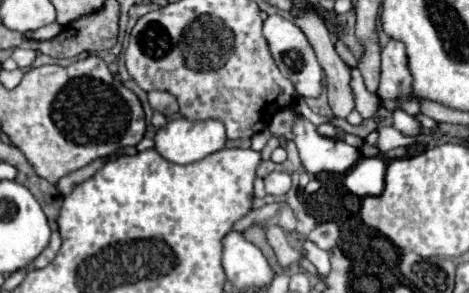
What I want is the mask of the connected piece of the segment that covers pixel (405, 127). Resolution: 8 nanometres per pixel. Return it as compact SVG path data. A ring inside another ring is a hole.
M398 107L394 111L394 127L406 135L418 135L420 133L416 119L412 115L408 115L402 107Z

